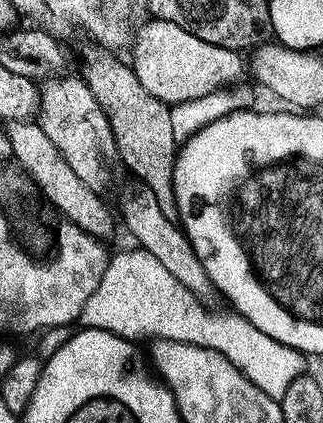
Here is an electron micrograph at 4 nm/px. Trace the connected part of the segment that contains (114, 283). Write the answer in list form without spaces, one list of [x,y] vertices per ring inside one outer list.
[[[134,248],[110,257],[103,279],[85,302],[78,323],[84,329],[109,331],[130,340],[147,336],[211,348],[227,356],[267,396],[281,399],[291,381],[304,373],[307,362],[304,354],[260,332],[236,312],[221,314],[202,304],[202,299],[171,276],[158,259],[143,249]]]

